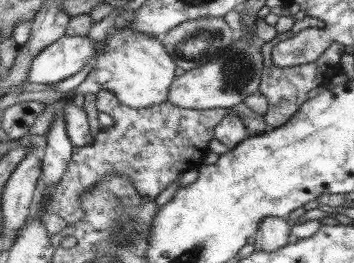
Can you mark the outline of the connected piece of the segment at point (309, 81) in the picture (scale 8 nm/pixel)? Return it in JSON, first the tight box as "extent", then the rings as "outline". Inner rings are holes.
{"extent":[260,16,325,130],"outline":[[[306,16],[303,20],[295,20],[294,26],[290,30],[279,34],[277,33],[274,39],[262,43],[263,57],[266,63],[265,71],[262,73],[260,92],[268,102],[268,113],[263,116],[263,120],[265,120],[267,128],[270,130],[285,125],[287,120],[294,116],[294,114],[306,104],[309,99],[307,98],[307,93],[309,93],[311,89],[320,87],[321,81],[325,81],[325,73],[323,73],[325,69],[323,69],[321,61],[319,61],[319,63],[311,62],[299,66],[283,67],[281,69],[277,67],[277,69],[273,69],[273,53],[275,46],[283,40],[292,38],[302,29],[307,29],[307,27],[321,27],[321,29],[323,29],[323,27],[325,27],[325,22],[316,17]],[[273,71],[275,71],[275,75],[273,75]]]}

